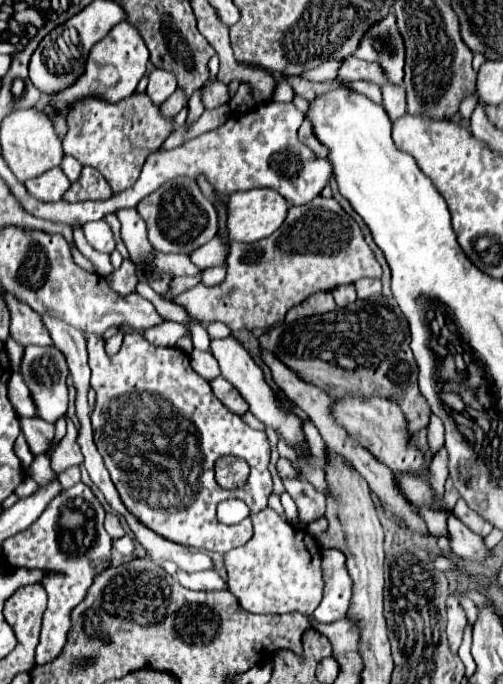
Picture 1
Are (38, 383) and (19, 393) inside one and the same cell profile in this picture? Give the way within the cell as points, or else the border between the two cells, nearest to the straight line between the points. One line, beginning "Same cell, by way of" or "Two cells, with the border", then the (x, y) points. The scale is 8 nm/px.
Two cells, with the border (19, 371), (22, 374), (22, 378), (24, 378), (26, 386), (30, 389), (32, 400), (36, 404), (38, 417)

